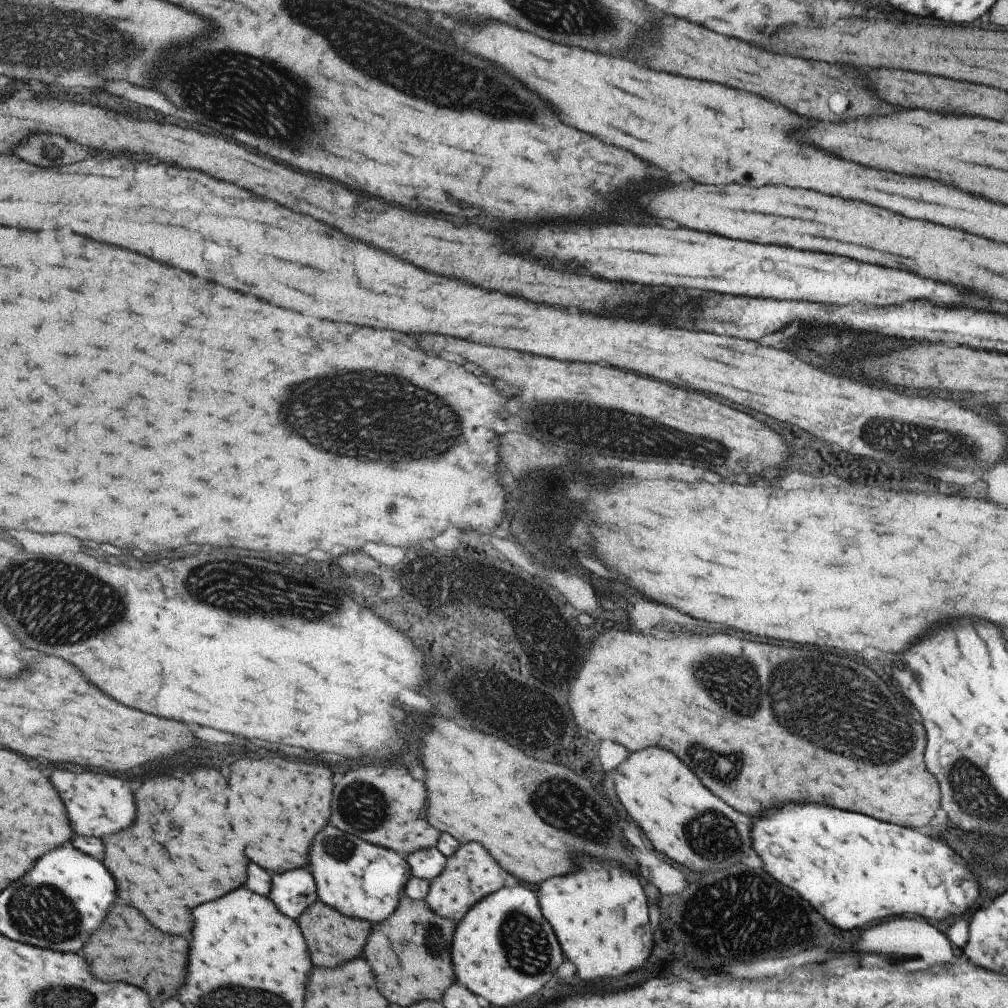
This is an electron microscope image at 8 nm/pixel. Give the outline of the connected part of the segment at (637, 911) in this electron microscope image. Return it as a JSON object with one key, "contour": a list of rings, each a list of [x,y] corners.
{"contour":[[[579,858],[579,866],[577,872],[549,878],[537,886],[541,914],[581,980],[621,978],[641,968],[651,952],[651,928],[643,890],[633,874],[619,870],[615,864]]]}

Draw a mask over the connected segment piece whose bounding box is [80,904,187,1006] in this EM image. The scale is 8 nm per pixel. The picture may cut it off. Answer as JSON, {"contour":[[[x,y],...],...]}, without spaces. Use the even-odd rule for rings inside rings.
{"contour":[[[115,904],[115,908],[105,914],[103,922],[89,936],[87,944],[80,951],[80,955],[83,960],[89,960],[89,970],[95,974],[95,978],[99,978],[103,982],[105,980],[123,980],[127,984],[133,984],[133,986],[145,990],[145,994],[149,994],[153,1006],[161,1004],[167,998],[177,998],[177,990],[186,978],[187,942],[179,936],[167,936],[167,934],[157,932],[137,910],[133,910],[129,906],[121,906],[121,904]]]}

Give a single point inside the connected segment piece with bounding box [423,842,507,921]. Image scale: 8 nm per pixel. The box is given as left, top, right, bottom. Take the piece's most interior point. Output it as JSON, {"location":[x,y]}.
{"location":[469,875]}

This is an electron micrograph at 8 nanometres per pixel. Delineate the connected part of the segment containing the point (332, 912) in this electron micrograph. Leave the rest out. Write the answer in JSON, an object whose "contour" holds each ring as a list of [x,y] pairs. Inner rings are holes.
{"contour":[[[319,899],[311,902],[295,922],[303,935],[305,946],[309,948],[311,964],[317,968],[334,968],[341,962],[349,962],[351,958],[362,957],[361,950],[372,926],[370,922],[339,914],[339,911]]]}

